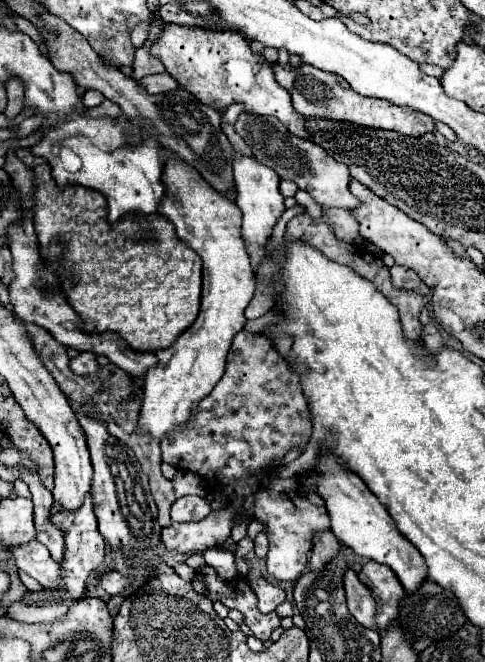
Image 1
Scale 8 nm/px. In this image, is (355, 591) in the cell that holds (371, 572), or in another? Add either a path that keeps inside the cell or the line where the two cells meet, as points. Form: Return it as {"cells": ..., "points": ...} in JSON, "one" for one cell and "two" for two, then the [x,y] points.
{"cells":"two","points":[[358,574],[360,581],[366,587],[369,587],[375,599],[377,605],[377,616],[375,616],[377,630]]}

